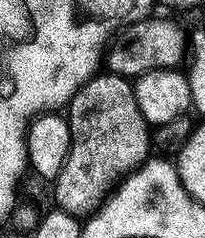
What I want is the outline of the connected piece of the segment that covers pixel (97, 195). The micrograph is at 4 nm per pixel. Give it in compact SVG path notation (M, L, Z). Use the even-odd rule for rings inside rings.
M94 74L85 80L67 104L71 149L63 169L52 184L56 206L85 217L151 155L151 125L139 113L133 83L124 75Z

